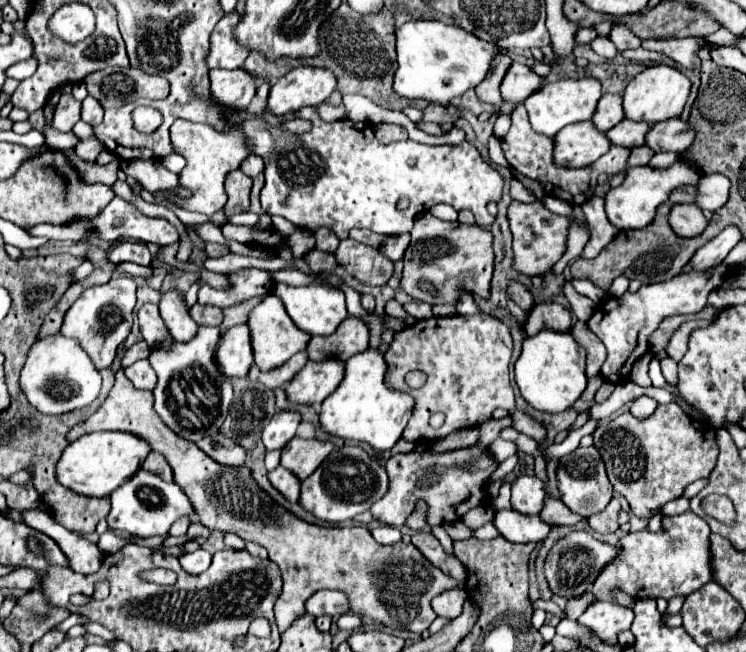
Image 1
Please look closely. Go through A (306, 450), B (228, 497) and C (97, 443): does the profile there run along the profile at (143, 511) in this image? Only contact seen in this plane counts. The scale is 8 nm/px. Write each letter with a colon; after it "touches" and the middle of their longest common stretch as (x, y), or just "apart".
A: apart
B: touches (188, 496)
C: touches (123, 483)

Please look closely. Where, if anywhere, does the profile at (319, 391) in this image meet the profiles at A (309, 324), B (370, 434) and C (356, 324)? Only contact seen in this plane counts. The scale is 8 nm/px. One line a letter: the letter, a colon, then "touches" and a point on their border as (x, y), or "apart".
A: apart
B: touches (335, 388)
C: touches (327, 359)

